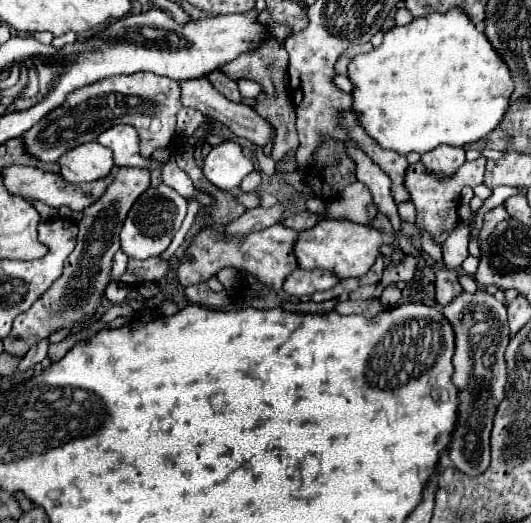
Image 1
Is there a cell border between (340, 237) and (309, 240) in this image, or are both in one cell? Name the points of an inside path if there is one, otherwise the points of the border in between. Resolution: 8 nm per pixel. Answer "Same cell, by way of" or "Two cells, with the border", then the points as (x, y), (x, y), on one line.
Same cell, by way of (323, 250)

